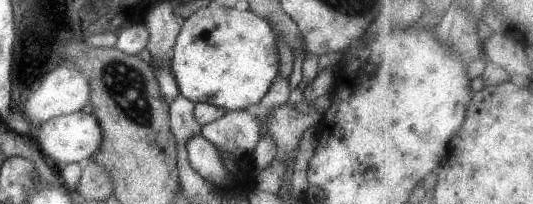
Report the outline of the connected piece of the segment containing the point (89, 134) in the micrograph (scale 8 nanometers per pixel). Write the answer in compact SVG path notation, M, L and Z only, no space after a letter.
M83 111L51 118L43 122L38 128L34 128L30 134L32 134L34 144L40 148L42 154L56 166L60 163L86 164L96 154L103 141L102 129L98 119L94 114Z

